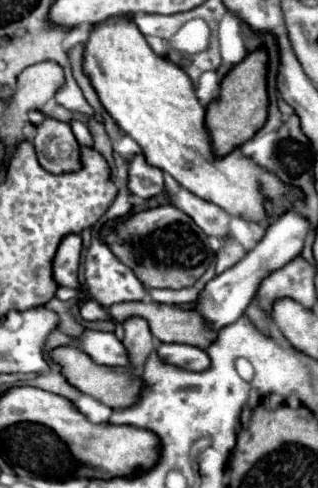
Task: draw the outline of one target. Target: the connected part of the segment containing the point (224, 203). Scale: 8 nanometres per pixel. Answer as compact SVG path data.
M115 17L115 21L97 23L91 29L83 51L83 73L97 91L105 111L139 143L147 163L169 173L193 195L219 205L229 215L261 223L265 221L263 197L273 201L275 213L283 213L281 203L299 193L241 155L239 149L223 159L213 157L203 125L205 109L195 97L191 79L179 65L159 57L149 47L131 17Z

